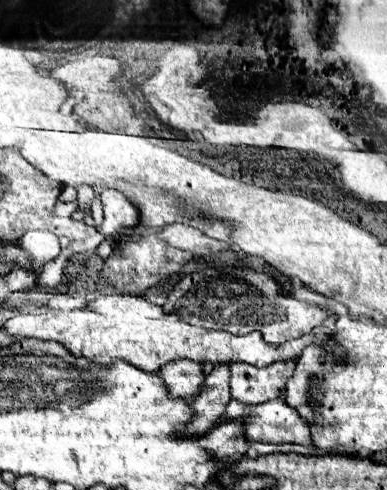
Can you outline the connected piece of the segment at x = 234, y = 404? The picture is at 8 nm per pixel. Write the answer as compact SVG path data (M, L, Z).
M229 400L227 408L225 408L225 418L239 418L239 416L244 416L247 412L247 406L237 402L237 400Z

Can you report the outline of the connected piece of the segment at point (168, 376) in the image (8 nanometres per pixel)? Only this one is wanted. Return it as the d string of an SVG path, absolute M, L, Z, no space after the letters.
M185 358L173 360L171 364L163 364L157 370L157 376L165 380L167 392L173 398L185 398L185 400L189 400L189 396L193 396L193 392L201 388L201 380L205 378L201 364Z

